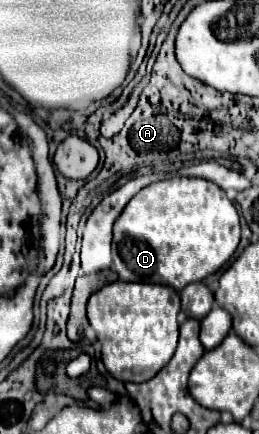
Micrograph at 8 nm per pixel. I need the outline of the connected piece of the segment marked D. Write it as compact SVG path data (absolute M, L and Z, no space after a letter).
M174 177L152 183L132 197L124 207L122 215L114 223L112 259L114 271L122 281L160 283L182 291L188 283L196 283L216 273L224 263L230 261L240 243L240 217L234 203L226 193L212 181L194 177Z

